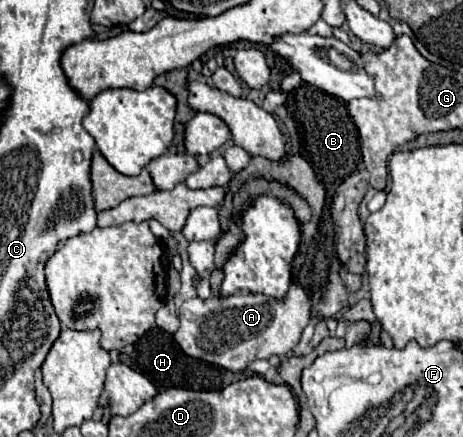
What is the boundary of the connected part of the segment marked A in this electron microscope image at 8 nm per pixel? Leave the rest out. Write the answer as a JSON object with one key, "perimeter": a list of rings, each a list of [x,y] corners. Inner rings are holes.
{"perimeter":[[[295,283],[283,301],[253,293],[235,293],[223,299],[215,295],[209,299],[193,297],[181,305],[179,319],[181,327],[173,337],[189,357],[239,373],[255,359],[269,359],[271,355],[283,357],[293,351],[311,319],[311,299],[305,289]]]}

